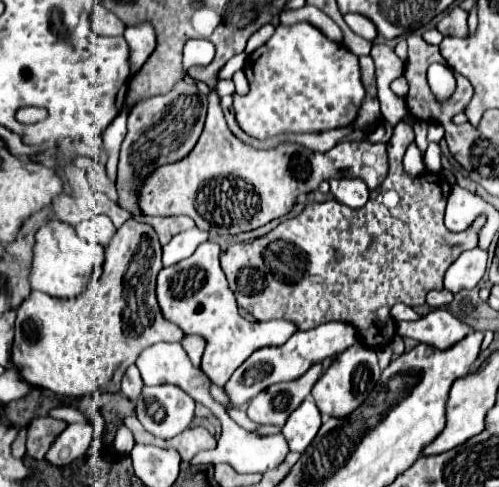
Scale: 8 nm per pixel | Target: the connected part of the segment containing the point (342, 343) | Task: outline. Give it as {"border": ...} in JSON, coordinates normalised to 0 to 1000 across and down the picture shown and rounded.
{"border":[[[663,659],[651,667],[639,667],[619,680],[595,680],[583,688],[583,696],[563,713],[527,713],[503,725],[503,733],[463,770],[463,778],[451,786],[451,811],[459,819],[459,836],[483,836],[487,828],[499,828],[515,807],[527,799],[563,786],[563,782],[587,782],[619,762],[631,745],[647,745],[659,733],[671,733],[687,725],[695,713],[711,708],[719,700],[719,688],[711,671],[679,659]]]}

